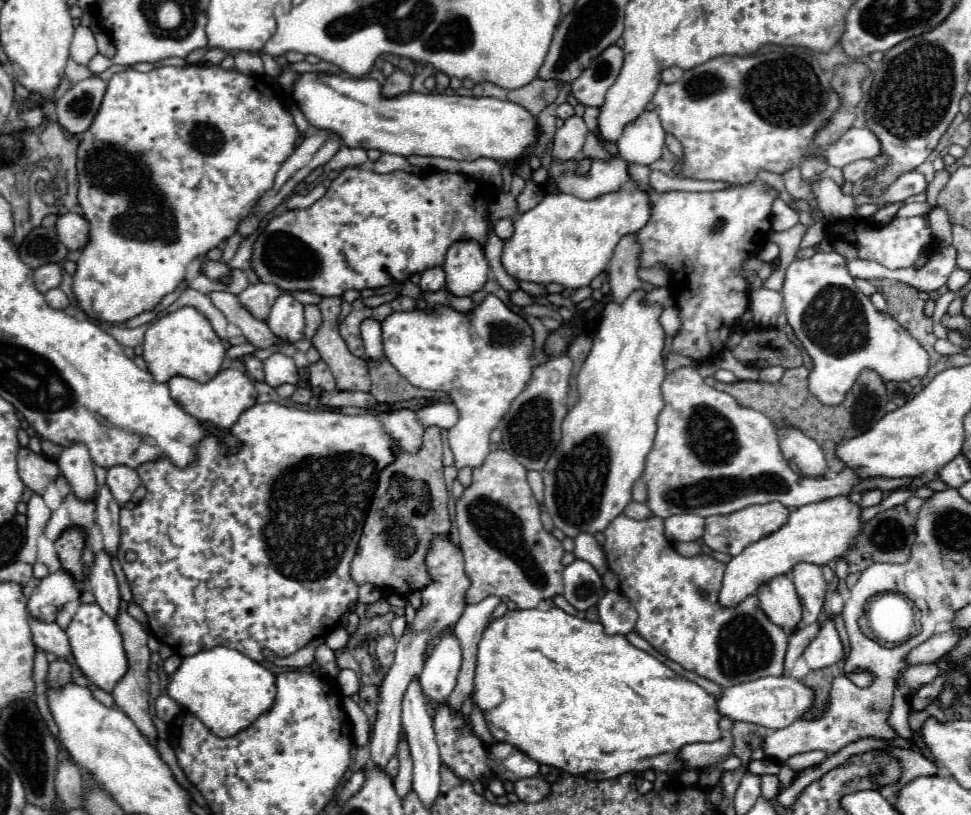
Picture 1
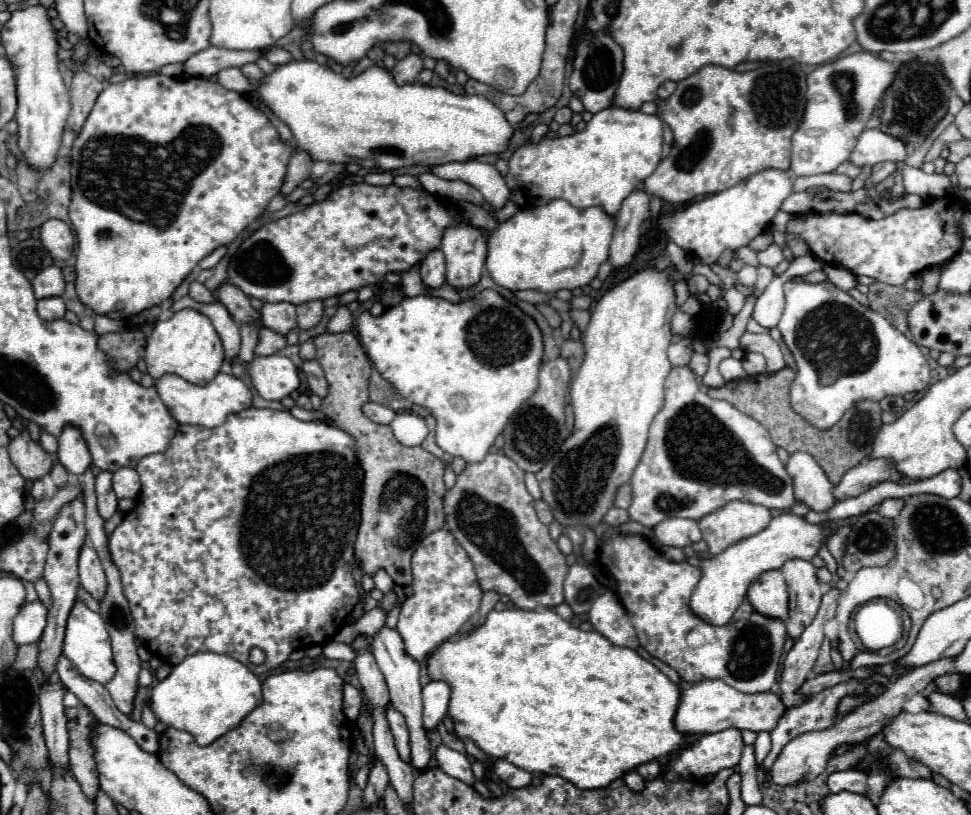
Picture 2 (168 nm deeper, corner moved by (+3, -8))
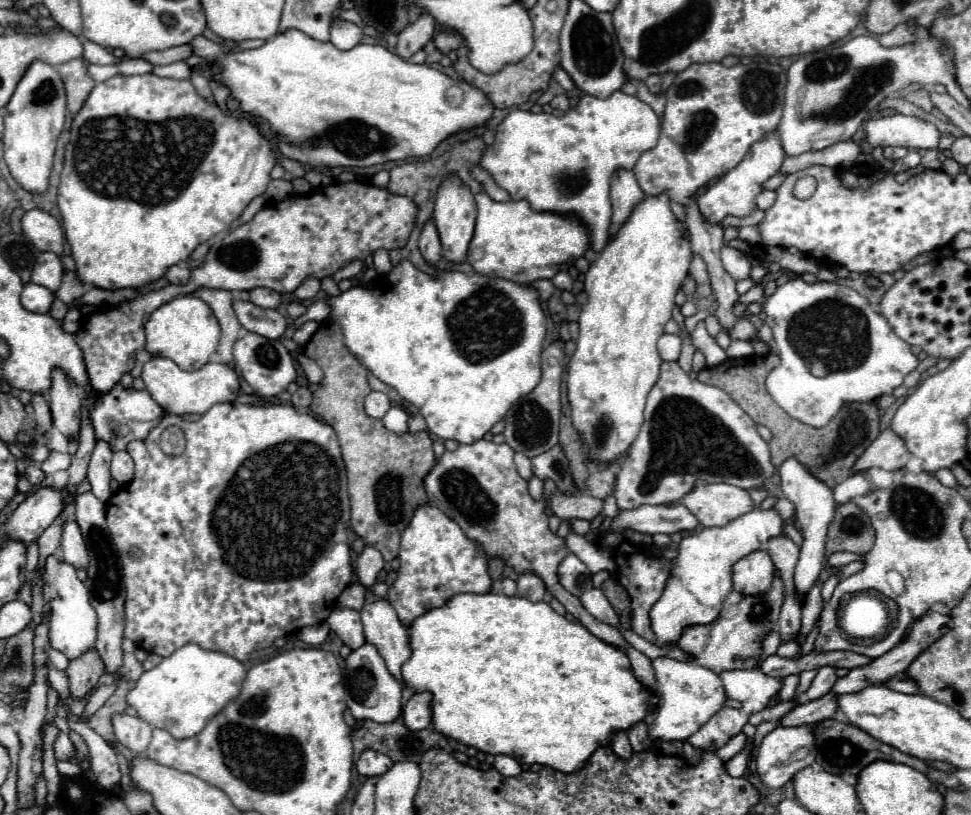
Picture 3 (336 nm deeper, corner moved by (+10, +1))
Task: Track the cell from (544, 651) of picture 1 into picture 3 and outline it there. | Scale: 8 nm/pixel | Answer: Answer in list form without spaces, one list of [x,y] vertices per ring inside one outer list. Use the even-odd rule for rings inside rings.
[[[457,594],[449,600],[445,600],[443,606],[431,608],[423,616],[415,618],[409,626],[409,648],[411,658],[401,666],[403,684],[413,688],[415,692],[431,692],[431,724],[433,728],[449,736],[461,744],[473,746],[477,750],[489,752],[489,754],[507,754],[513,756],[517,762],[523,764],[543,764],[551,766],[559,772],[575,772],[589,760],[593,754],[593,748],[597,744],[609,744],[615,730],[627,730],[629,724],[641,722],[649,712],[653,712],[653,700],[649,700],[649,688],[641,688],[637,680],[633,680],[633,672],[629,672],[629,658],[619,648],[613,648],[601,640],[597,640],[587,628],[583,628],[579,622],[571,622],[565,616],[557,614],[547,602],[529,602],[521,596],[505,596],[505,594]]]

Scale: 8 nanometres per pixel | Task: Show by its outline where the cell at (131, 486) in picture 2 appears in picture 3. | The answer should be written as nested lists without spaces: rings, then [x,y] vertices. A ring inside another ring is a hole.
[[[121,450],[121,452],[113,452],[113,460],[111,460],[111,476],[121,484],[129,484],[133,480],[133,460],[131,456]]]

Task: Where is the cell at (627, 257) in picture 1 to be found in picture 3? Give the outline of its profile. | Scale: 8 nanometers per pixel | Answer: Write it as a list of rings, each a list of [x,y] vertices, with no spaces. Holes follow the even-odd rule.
[[[617,170],[611,180],[611,202],[613,202],[613,220],[609,232],[613,234],[617,230],[617,224],[623,224],[629,218],[629,212],[633,210],[633,204],[641,200],[643,190],[637,184],[637,178],[631,170]]]

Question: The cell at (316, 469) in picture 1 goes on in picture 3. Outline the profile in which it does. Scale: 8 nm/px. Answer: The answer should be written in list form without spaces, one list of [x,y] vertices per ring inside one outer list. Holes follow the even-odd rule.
[[[215,404],[199,420],[187,422],[175,414],[165,416],[145,440],[127,444],[127,452],[135,464],[134,478],[107,500],[107,526],[111,538],[123,558],[125,568],[125,638],[133,640],[139,648],[171,656],[185,644],[199,644],[203,650],[223,652],[239,662],[255,652],[273,644],[275,638],[291,634],[301,626],[323,622],[335,608],[337,596],[349,586],[353,576],[351,550],[349,550],[349,496],[347,476],[341,458],[339,442],[333,428],[311,414],[301,414],[293,406],[251,406],[251,404]],[[167,426],[181,426],[187,438],[187,448],[181,456],[165,456],[159,448],[159,436]]]

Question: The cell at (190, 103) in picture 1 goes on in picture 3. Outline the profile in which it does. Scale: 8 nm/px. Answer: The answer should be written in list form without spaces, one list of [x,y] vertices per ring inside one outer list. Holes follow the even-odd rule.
[[[117,74],[93,88],[89,94],[85,106],[77,112],[71,124],[71,140],[65,146],[65,164],[61,172],[61,184],[57,190],[57,204],[61,215],[61,225],[65,238],[71,246],[73,258],[77,262],[77,276],[85,284],[95,284],[105,290],[113,288],[139,288],[147,282],[153,282],[161,278],[169,266],[179,264],[181,260],[187,260],[191,252],[211,240],[215,234],[221,234],[229,230],[231,222],[241,216],[245,206],[261,196],[271,182],[271,168],[277,164],[269,142],[259,134],[259,128],[249,120],[237,120],[233,116],[225,116],[217,106],[211,106],[207,100],[203,100],[193,84],[189,80],[171,80],[171,78],[159,78],[155,74],[143,74],[143,76],[123,76]]]

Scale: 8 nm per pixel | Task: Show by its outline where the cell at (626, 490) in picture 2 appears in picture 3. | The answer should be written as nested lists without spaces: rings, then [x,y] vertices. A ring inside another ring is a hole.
[[[605,468],[605,470],[597,470],[597,472],[591,472],[589,478],[587,478],[587,490],[591,492],[591,496],[595,498],[605,498],[613,492],[613,486],[615,486],[615,474],[611,468]]]

